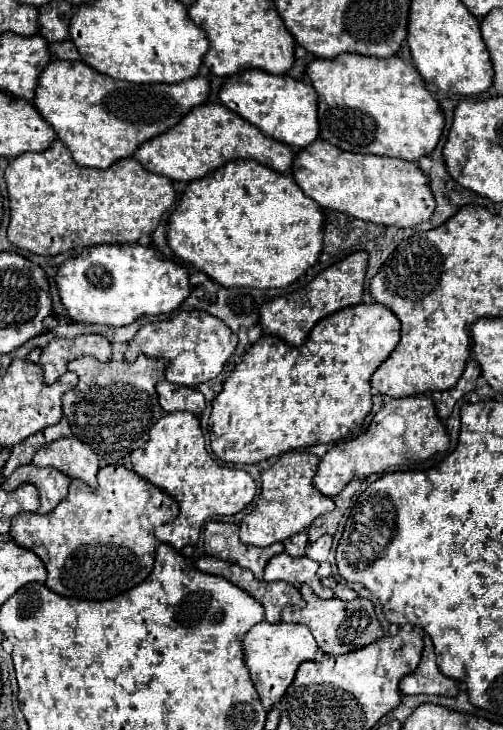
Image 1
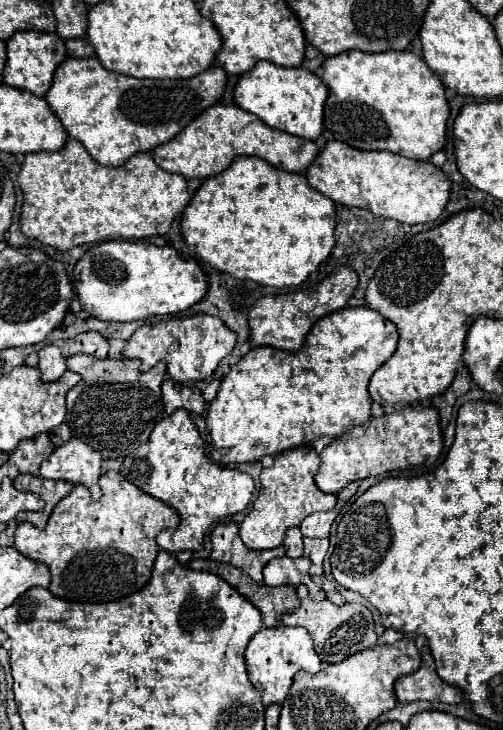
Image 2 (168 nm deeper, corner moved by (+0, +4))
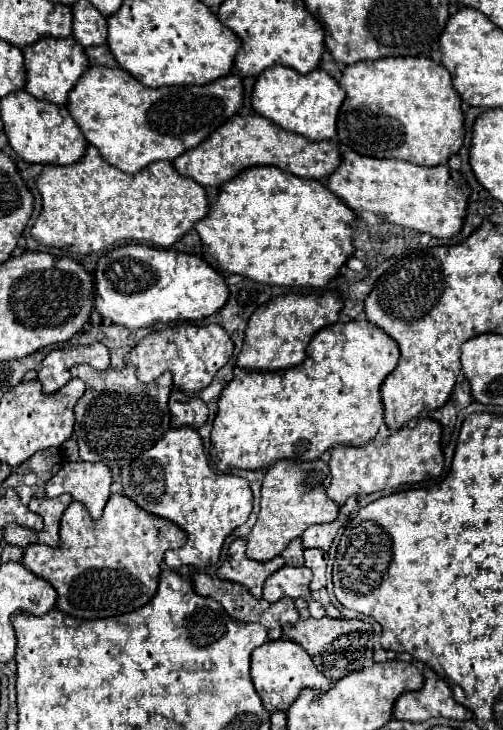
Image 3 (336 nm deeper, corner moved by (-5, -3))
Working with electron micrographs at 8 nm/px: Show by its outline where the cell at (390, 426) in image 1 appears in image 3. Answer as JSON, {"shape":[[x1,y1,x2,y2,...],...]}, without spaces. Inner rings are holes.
{"shape":[[423,416,417,420,415,428,401,428,393,432,375,450,371,450,371,444,359,448,337,446,333,448,329,470,333,480,327,488,327,496,337,506,343,506,349,496,367,496,383,488,397,488,403,484,415,484,429,478,437,478,443,472,441,424,429,416]]}

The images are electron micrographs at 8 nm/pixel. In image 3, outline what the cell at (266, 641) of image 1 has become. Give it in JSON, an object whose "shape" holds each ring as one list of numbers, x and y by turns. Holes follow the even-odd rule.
{"shape":[[279,638,275,642,267,640,263,646,255,648,251,656,251,678,267,712,289,710,289,706,297,700,303,688,311,688,319,692,329,688,329,680,315,668,307,652,299,644,289,642,287,638]]}

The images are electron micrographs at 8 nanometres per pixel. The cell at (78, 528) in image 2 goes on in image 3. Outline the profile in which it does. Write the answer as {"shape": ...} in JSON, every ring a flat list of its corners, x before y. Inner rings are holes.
{"shape":[[113,494,109,498,105,512,99,520,91,520,83,504,71,502,61,518,59,534,61,542,57,548,45,544,27,546,23,556,23,566,35,576,41,576,43,580,51,582,51,586,57,590,57,610,87,620,119,616,145,606,157,592,159,574,163,568,163,554,167,550,181,548,185,544,185,532,177,524,141,510,135,502,131,502,123,494]]}

